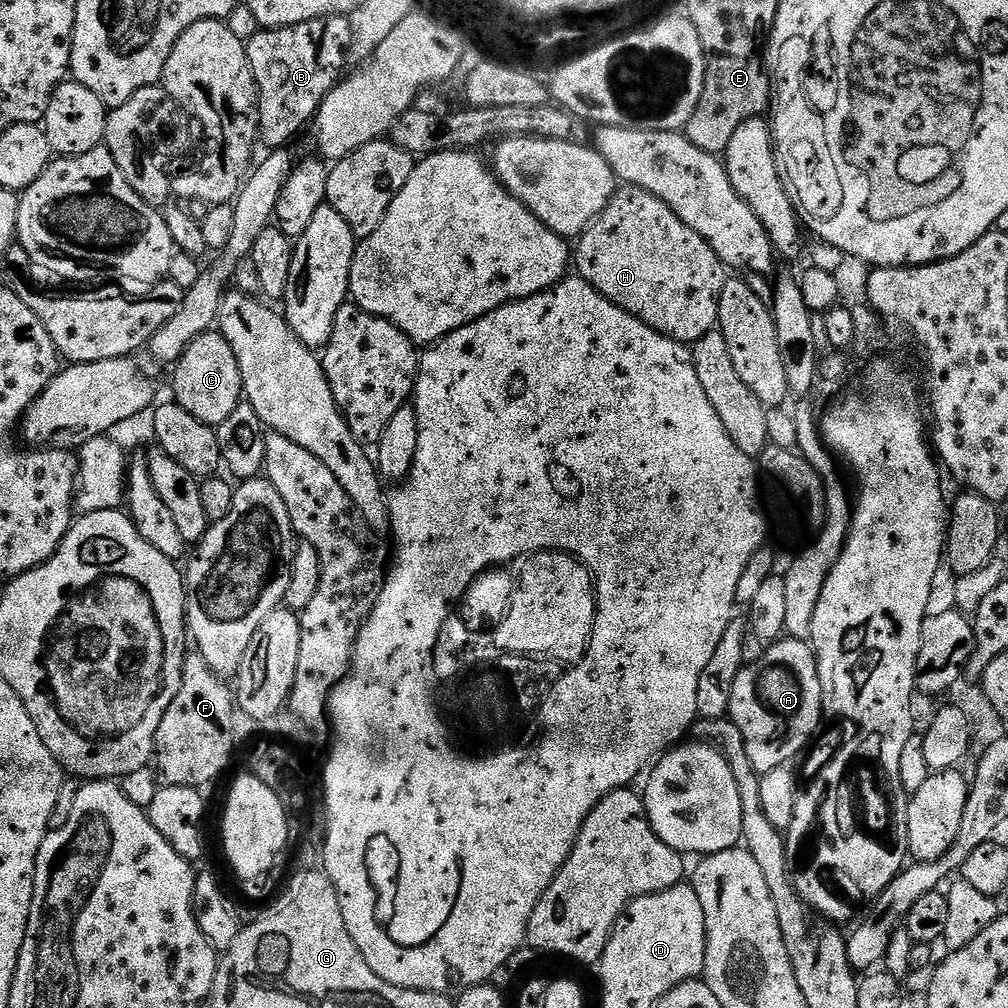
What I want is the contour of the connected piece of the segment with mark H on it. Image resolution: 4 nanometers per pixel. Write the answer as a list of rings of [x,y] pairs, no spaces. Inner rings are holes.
[[[631,186],[617,187],[616,192],[612,195],[612,201],[606,206],[606,210],[602,210],[602,214],[598,214],[598,218],[587,230],[580,233],[575,241],[574,268],[575,271],[576,268],[580,271],[577,272],[579,279],[585,280],[590,286],[594,286],[594,290],[598,290],[598,294],[605,296],[611,304],[626,310],[626,314],[634,314],[634,318],[646,322],[646,326],[658,330],[658,334],[668,336],[671,340],[677,340],[679,344],[691,346],[695,344],[698,338],[702,338],[702,334],[713,331],[717,327],[720,318],[718,306],[720,305],[722,286],[726,279],[726,265],[720,261],[718,254],[714,254],[714,250],[709,246],[707,240],[703,240],[694,230],[690,230],[690,226],[686,226],[686,222],[682,222],[678,218],[678,214],[674,214],[674,210],[670,210],[670,206],[666,206],[666,202],[654,198],[654,194],[650,194],[646,190]]]

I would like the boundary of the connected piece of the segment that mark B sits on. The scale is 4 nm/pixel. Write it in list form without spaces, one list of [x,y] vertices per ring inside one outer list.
[[[323,16],[322,18],[314,18],[310,22],[302,22],[295,24],[289,28],[265,28],[258,34],[254,34],[254,38],[250,38],[246,42],[248,49],[248,61],[250,62],[250,70],[254,74],[254,82],[257,86],[257,107],[259,108],[259,143],[268,150],[280,150],[303,130],[304,127],[313,123],[316,111],[319,110],[321,102],[326,98],[326,94],[330,89],[335,88],[338,83],[338,77],[345,71],[344,63],[349,63],[351,50],[351,22],[348,16]]]

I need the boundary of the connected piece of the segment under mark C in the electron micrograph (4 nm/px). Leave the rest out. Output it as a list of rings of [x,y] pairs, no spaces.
[[[209,330],[201,334],[180,355],[174,371],[176,373],[172,376],[172,388],[176,391],[175,403],[190,410],[190,414],[194,414],[194,418],[198,418],[203,424],[217,426],[238,409],[244,396],[242,374],[238,370],[238,358],[234,358],[234,350],[230,350],[226,338],[219,331]]]

